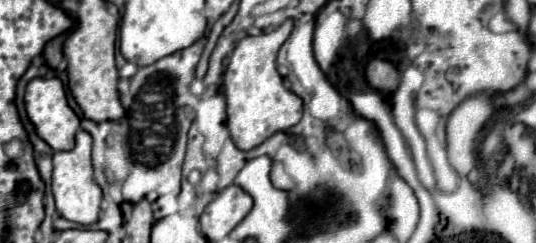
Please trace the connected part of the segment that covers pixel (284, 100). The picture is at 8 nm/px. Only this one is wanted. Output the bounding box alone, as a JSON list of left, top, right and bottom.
[223,18,303,150]

